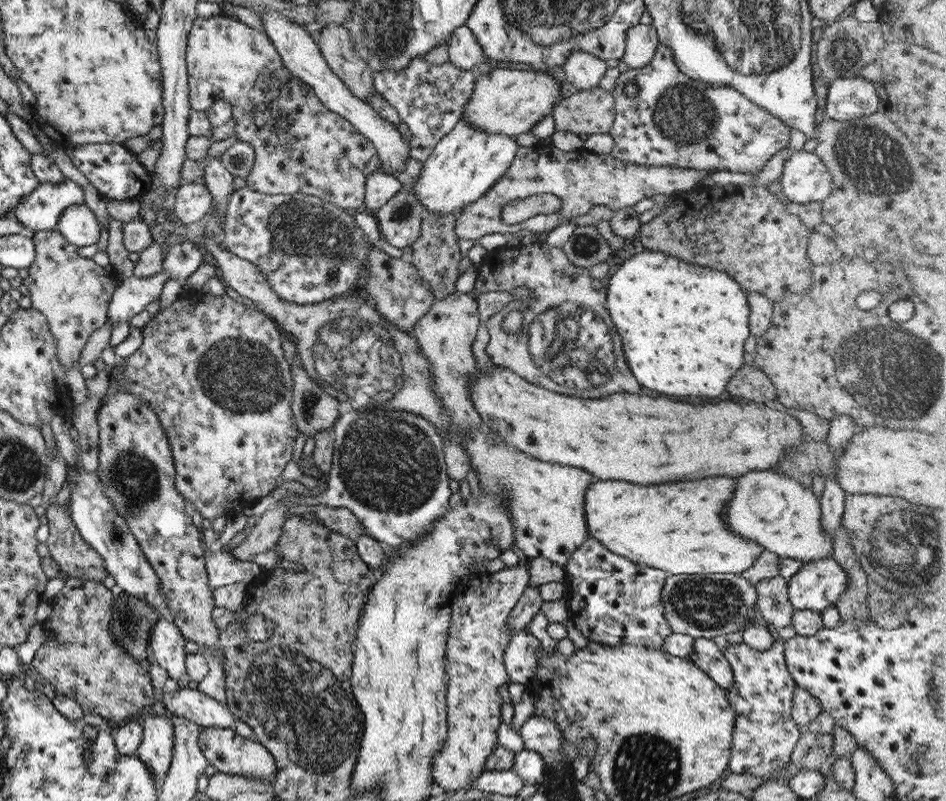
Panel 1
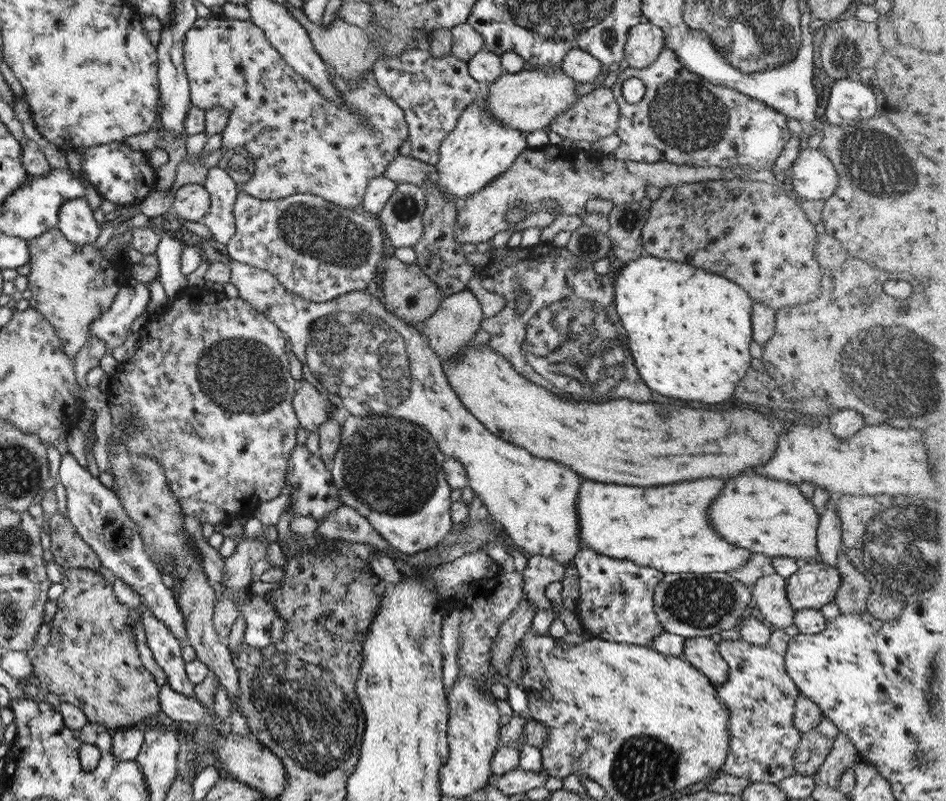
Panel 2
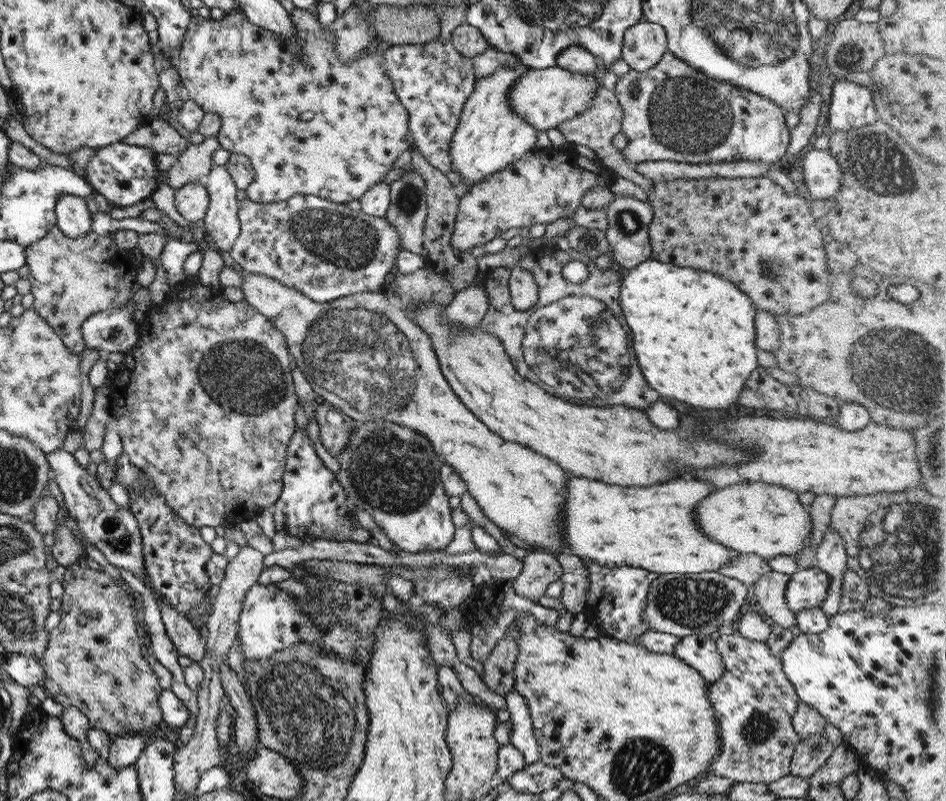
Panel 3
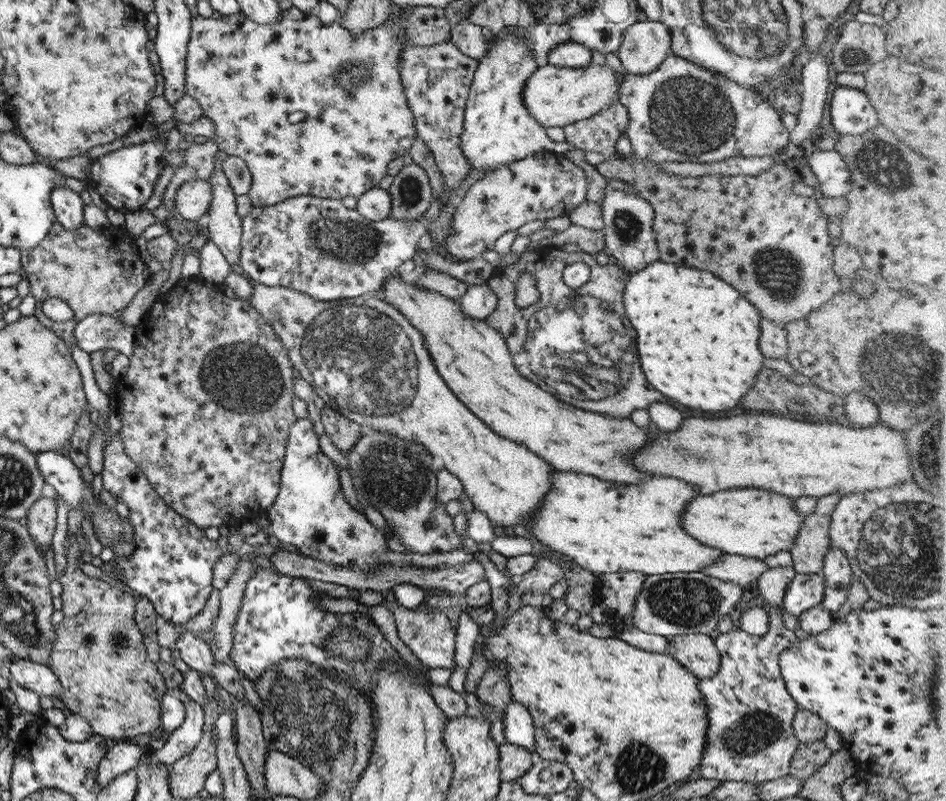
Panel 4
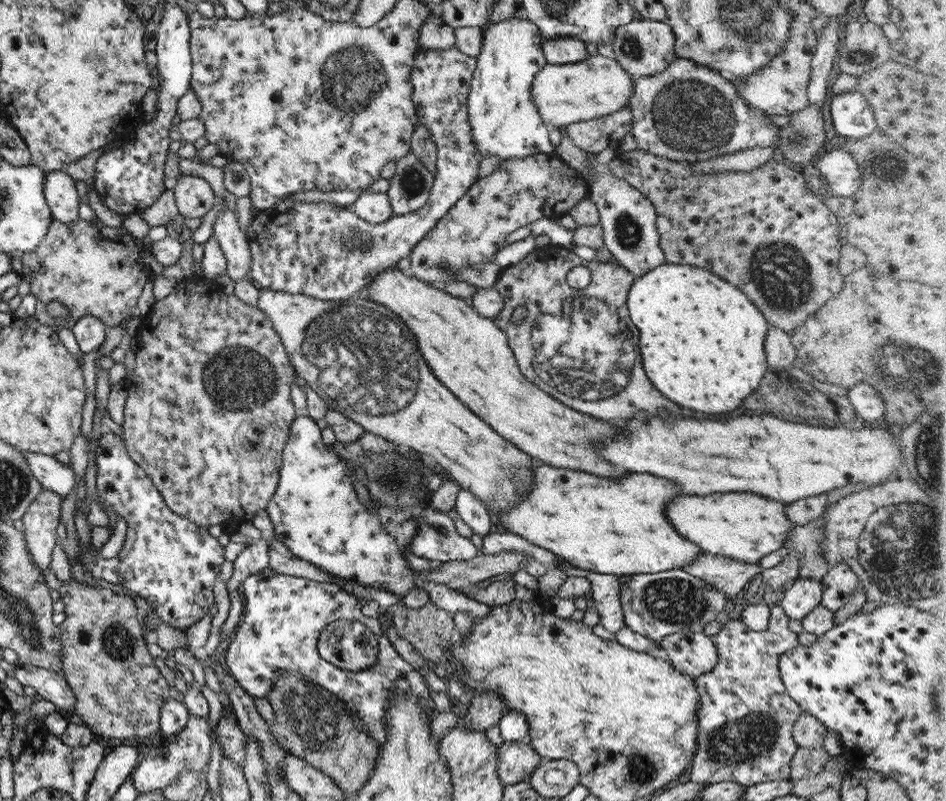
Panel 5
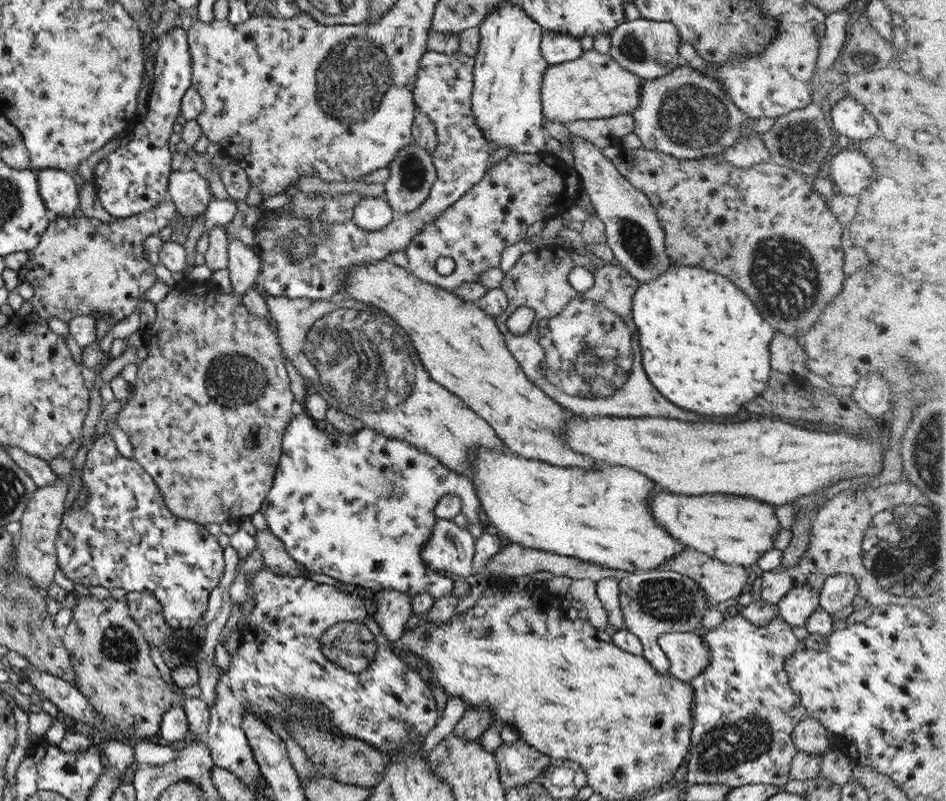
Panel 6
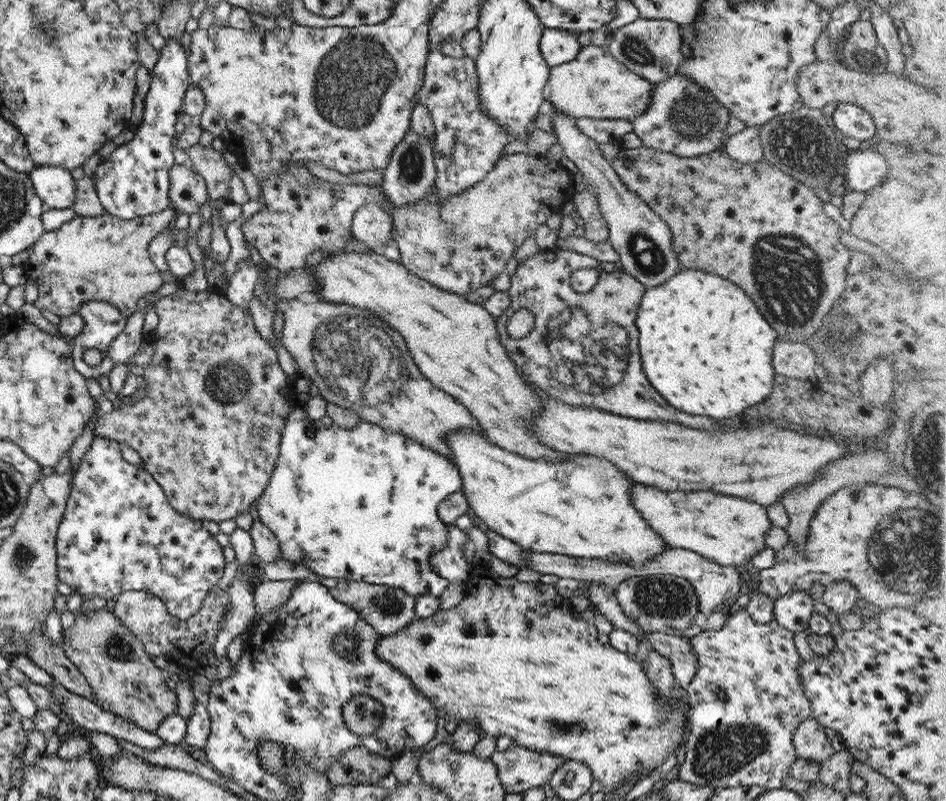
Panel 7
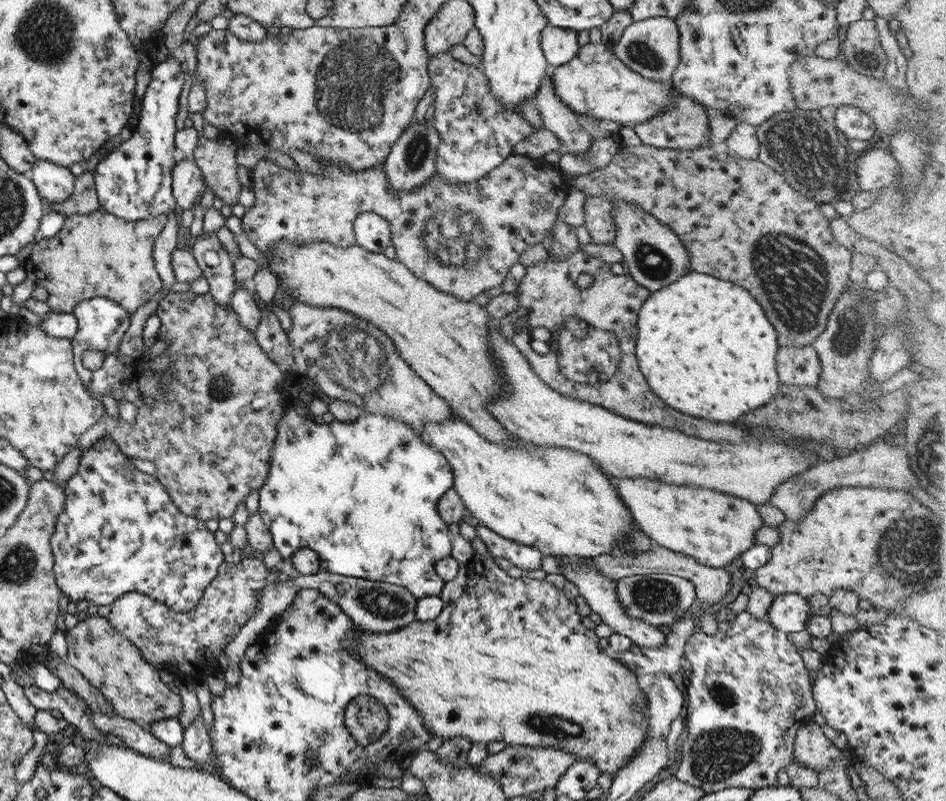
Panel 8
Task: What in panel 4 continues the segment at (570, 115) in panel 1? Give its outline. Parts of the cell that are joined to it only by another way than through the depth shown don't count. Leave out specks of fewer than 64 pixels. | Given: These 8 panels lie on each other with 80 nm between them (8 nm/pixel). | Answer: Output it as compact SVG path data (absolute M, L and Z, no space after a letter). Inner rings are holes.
M618 101L573 124L563 126L565 141L581 151L599 152L605 161L618 157L617 140L624 136L628 112Z

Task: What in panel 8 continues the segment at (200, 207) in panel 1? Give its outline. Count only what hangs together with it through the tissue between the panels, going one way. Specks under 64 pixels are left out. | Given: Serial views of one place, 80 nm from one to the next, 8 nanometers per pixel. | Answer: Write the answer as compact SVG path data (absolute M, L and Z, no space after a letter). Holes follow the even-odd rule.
M185 158L176 162L171 168L171 194L176 210L193 209L200 202L205 191L205 182L201 171L190 159Z

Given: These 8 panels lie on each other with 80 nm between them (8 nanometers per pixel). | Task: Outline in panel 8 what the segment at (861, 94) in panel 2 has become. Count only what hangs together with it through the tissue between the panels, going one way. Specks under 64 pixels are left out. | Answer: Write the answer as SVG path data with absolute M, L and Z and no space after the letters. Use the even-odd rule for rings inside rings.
M838 106L834 114L833 126L845 138L867 140L876 133L875 124L866 112L851 106Z

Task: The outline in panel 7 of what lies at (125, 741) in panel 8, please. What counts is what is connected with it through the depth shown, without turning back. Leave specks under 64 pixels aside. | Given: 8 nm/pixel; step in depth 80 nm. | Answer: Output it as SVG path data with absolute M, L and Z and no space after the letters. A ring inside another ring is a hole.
M55 682L49 683L45 688L56 696L59 706L75 724L82 726L87 731L105 733L115 739L121 738L121 740L127 740L145 750L155 750L163 743L154 732L147 732L137 727L136 724L110 712L105 712L92 701L65 690Z

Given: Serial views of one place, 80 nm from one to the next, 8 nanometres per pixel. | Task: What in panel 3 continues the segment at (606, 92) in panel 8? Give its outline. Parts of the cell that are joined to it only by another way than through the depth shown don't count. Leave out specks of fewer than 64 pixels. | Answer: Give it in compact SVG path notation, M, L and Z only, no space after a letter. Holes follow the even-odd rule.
M553 66L545 69L529 69L509 87L507 102L512 111L535 130L555 129L561 123L581 114L593 101L595 91L599 89L595 76L573 74Z

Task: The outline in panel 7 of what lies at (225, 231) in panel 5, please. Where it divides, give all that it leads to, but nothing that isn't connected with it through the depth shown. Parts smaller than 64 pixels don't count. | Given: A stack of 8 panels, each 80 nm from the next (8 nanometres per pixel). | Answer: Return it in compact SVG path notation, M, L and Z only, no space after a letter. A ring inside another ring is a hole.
M249 256L241 260L237 271L228 279L227 289L224 296L235 306L241 307L248 313L249 301L252 299L251 292L258 280L260 267L249 263Z

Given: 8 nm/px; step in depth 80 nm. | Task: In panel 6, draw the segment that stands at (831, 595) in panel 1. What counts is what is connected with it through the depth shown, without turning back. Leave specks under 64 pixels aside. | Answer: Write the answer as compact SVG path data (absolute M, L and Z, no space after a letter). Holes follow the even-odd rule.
M809 585L789 589L777 602L776 614L790 627L803 627L805 621L818 608L818 591Z

